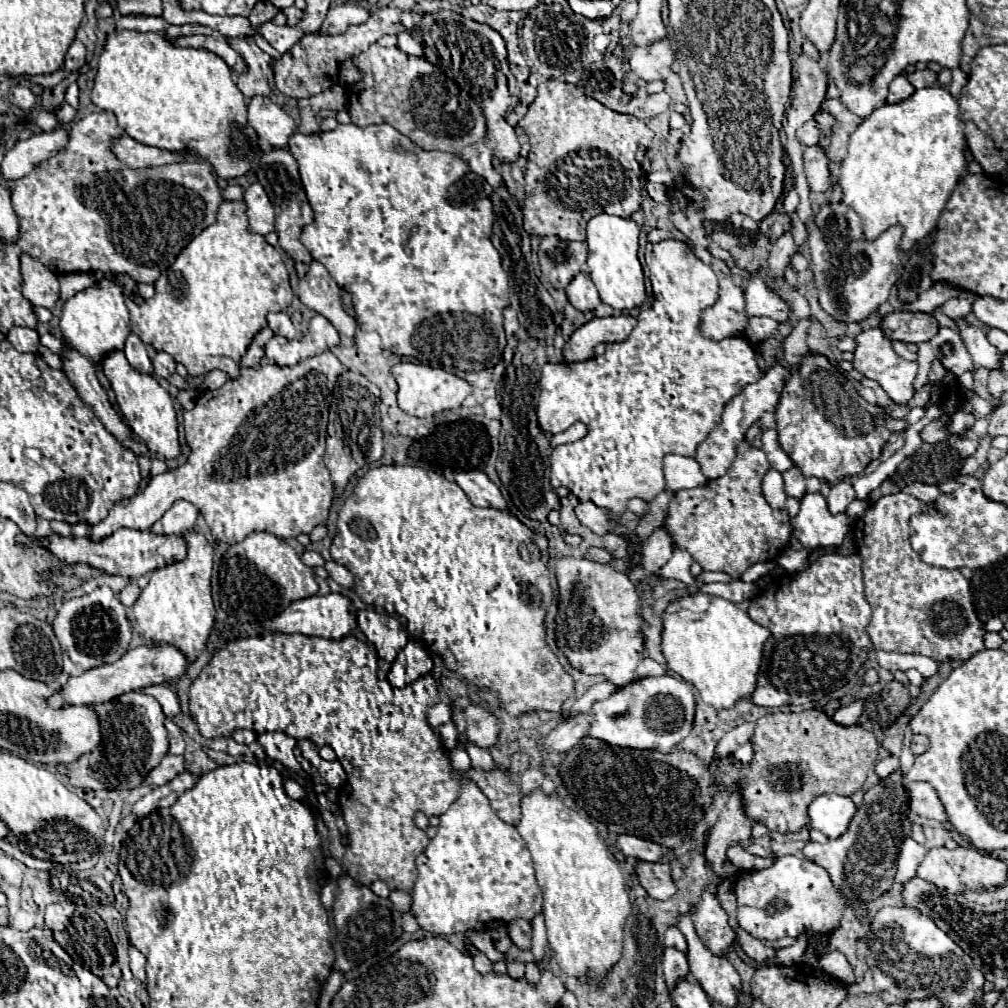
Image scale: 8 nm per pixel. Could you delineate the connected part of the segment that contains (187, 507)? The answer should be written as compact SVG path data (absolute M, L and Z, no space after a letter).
M175 501L171 509L151 527L155 535L183 535L199 517L199 511L189 501Z

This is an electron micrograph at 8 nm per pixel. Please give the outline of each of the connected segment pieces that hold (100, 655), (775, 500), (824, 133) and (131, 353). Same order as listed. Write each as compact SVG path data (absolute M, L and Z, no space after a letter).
M107 585L97 587L89 595L65 601L53 619L53 631L63 651L63 671L69 675L81 675L87 669L115 663L123 657L131 641L125 607Z
M769 469L763 477L763 495L767 499L767 503L773 507L773 509L785 509L785 501L787 501L787 495L785 495L785 489L783 489L783 477L779 471L775 469Z
M819 109L819 111L813 115L813 121L817 123L817 129L819 129L819 133L821 133L821 137L819 137L819 143L817 143L817 145L819 145L823 151L829 151L831 127L833 127L833 123L835 123L835 117L833 117L829 111Z
M131 333L131 335L127 337L127 341L125 341L123 351L125 351L127 361L129 361L137 371L143 371L143 373L151 373L151 371L153 371L151 359L149 359L147 349L145 349L145 345L143 345L143 341L141 341L139 335Z

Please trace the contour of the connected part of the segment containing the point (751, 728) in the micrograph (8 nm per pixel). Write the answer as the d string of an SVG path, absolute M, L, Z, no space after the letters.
M743 723L739 727L727 731L715 747L713 761L717 761L723 755L731 755L735 749L739 749L743 743L747 743L753 737L753 733L755 733L755 723Z

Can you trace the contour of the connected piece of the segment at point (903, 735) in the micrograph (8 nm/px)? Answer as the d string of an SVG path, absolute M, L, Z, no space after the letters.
M905 711L897 717L897 721L889 727L889 731L885 733L885 739L883 739L883 747L889 751L889 753L895 753L901 761L901 771L907 773L911 767L913 767L913 761L915 757L911 755L909 751L909 743L911 743L911 727L909 727L909 721L911 721L911 715Z

